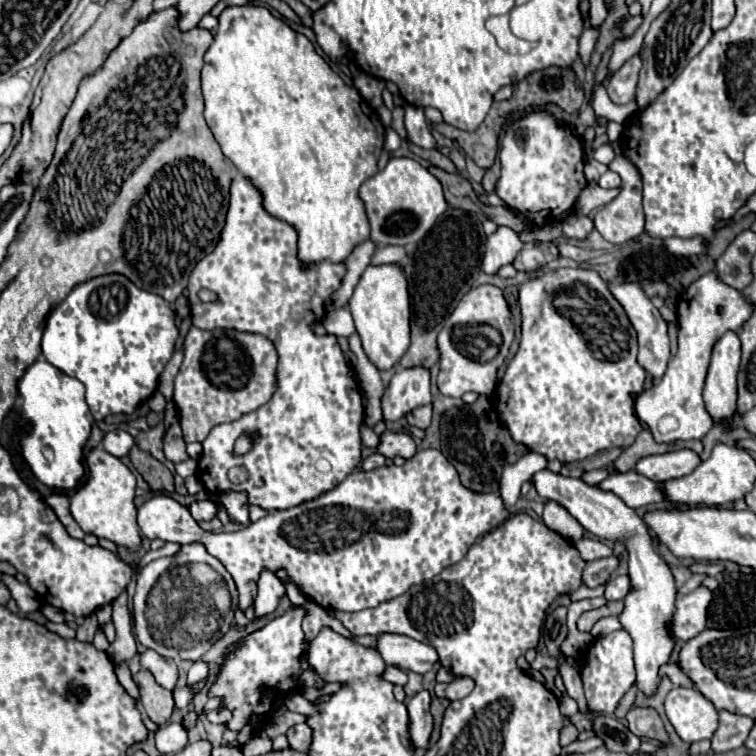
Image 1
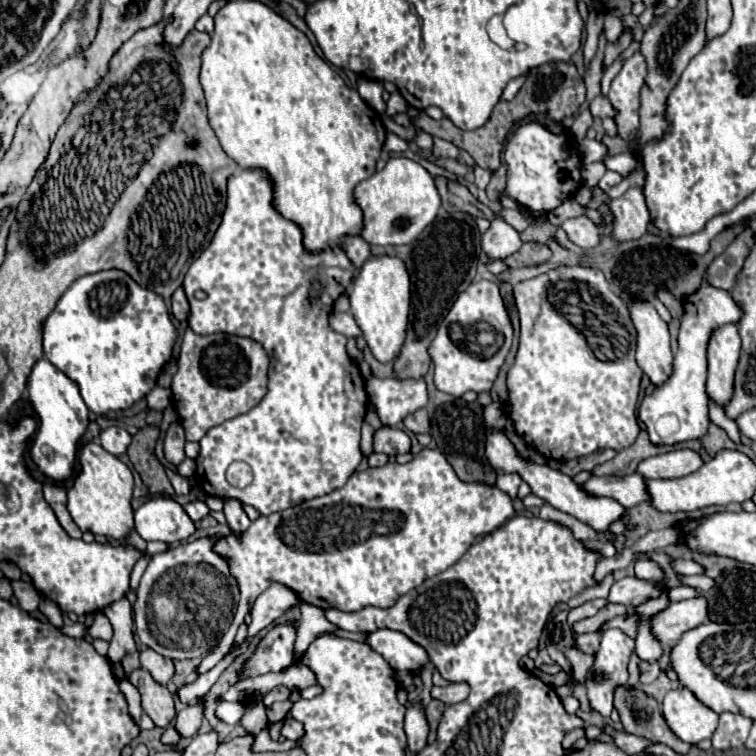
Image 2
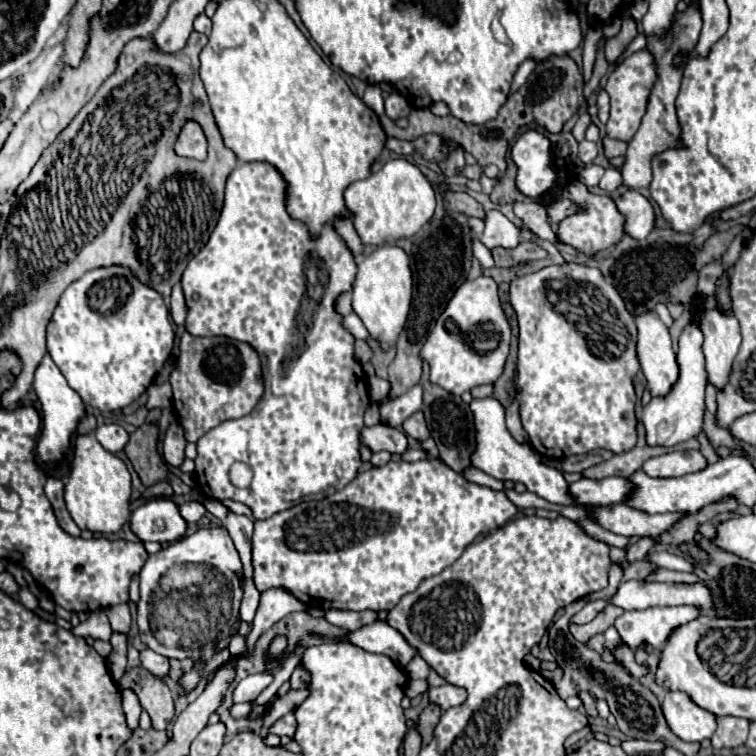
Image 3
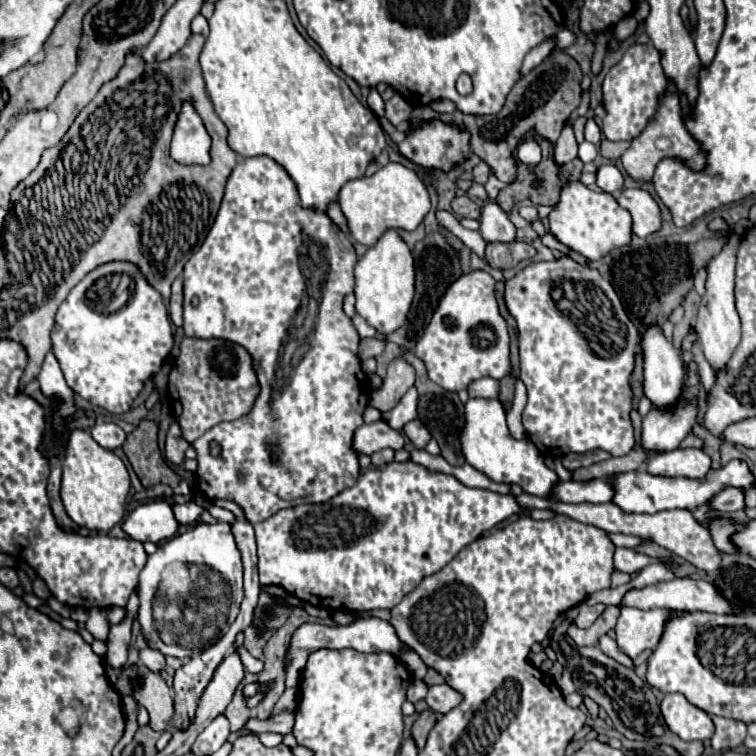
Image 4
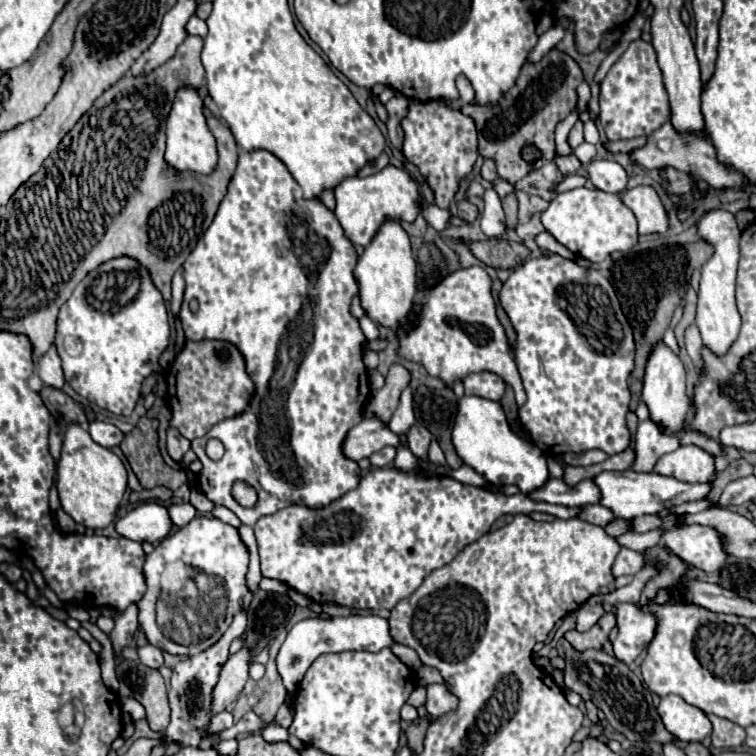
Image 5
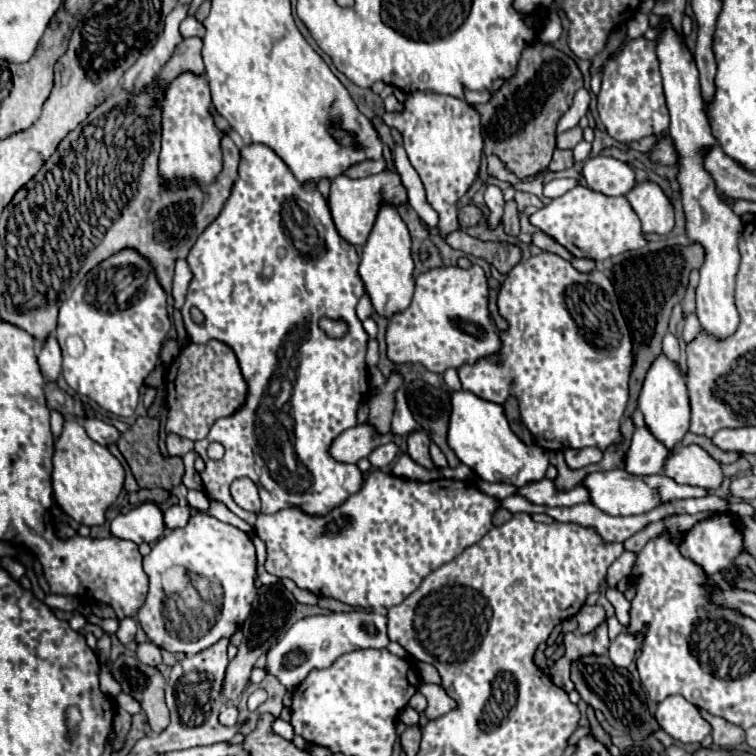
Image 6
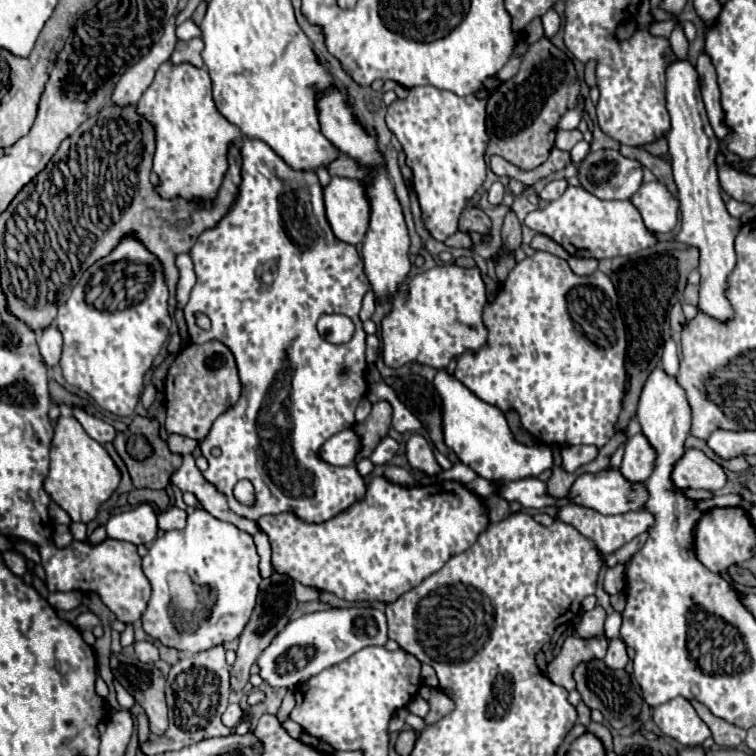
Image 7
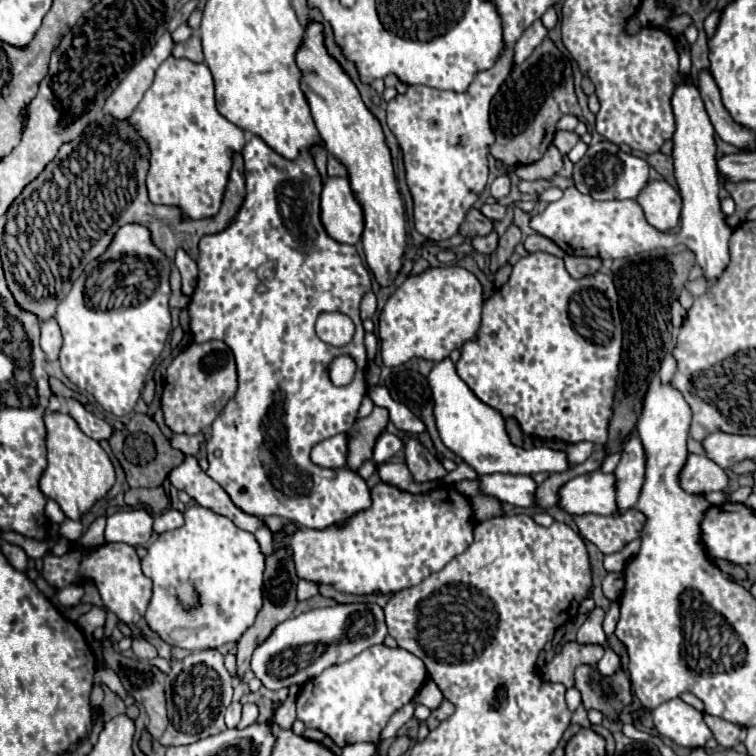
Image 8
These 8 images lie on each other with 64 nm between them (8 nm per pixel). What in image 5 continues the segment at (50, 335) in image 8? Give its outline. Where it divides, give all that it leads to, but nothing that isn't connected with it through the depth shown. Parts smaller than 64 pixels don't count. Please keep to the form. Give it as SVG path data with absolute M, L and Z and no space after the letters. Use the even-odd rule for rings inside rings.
M54 344L50 346L50 350L42 358L38 358L36 370L38 370L38 376L44 384L54 386L54 388L62 388L64 376L62 376L62 368L60 368L60 356L58 356Z

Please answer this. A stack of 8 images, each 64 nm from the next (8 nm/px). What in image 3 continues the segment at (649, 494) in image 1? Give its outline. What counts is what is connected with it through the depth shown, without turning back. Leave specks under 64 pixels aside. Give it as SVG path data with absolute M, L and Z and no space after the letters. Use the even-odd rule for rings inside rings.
M582 478L574 484L570 484L568 492L570 496L580 504L614 504L624 502L624 496L632 490L632 484L628 484L626 478L602 478L602 480L588 480Z

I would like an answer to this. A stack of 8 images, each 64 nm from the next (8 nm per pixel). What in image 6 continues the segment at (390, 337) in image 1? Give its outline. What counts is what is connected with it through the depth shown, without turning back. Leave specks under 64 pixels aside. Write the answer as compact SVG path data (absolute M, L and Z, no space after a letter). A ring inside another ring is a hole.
M388 202L380 204L380 212L368 236L368 242L364 244L364 250L362 250L362 262L358 272L360 272L360 278L364 280L366 292L372 298L372 306L378 314L392 316L394 312L408 308L414 294L414 280L412 280L414 262L410 256L410 234L396 206Z

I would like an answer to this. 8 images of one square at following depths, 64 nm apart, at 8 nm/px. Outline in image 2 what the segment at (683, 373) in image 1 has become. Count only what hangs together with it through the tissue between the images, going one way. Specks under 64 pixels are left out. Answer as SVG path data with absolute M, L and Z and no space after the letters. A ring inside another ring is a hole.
M702 282L702 286L686 296L684 318L678 334L678 352L674 356L672 376L646 396L640 404L640 420L646 424L652 444L678 444L702 438L710 426L708 394L706 394L706 344L710 334L728 322L740 320L740 308L726 290L718 290ZM676 416L680 416L680 421Z

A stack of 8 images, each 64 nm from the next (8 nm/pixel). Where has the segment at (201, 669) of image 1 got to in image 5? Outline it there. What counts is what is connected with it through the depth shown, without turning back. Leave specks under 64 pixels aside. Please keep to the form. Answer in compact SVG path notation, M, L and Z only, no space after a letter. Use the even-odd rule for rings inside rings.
M370 468L366 476L362 476L358 488L354 488L352 492L344 494L342 498L334 500L328 508L320 508L320 510L312 510L312 508L306 508L306 506L288 506L284 510L278 510L276 514L272 516L262 516L256 524L254 524L254 532L256 532L256 540L258 540L258 550L260 550L260 562L262 562L262 576L266 578L276 578L292 588L296 588L300 594L306 594L310 596L314 602L322 604L322 602L336 602L336 604L342 604L342 606L348 606L348 608L394 608L400 600L408 598L420 584L422 580L436 568L442 568L446 566L464 546L476 542L480 536L484 536L490 526L494 524L496 518L500 518L502 514L530 514L530 512L546 512L546 514L552 514L560 520L570 520L570 518L578 518L580 516L580 508L574 506L574 508L568 508L568 506L552 506L548 502L536 502L536 500L530 500L526 494L516 494L516 496L504 496L504 494L494 494L486 488L478 488L478 486L470 486L470 484L462 484L458 480L454 480L452 476L422 476L422 474L414 474L414 472L400 472L396 468Z

